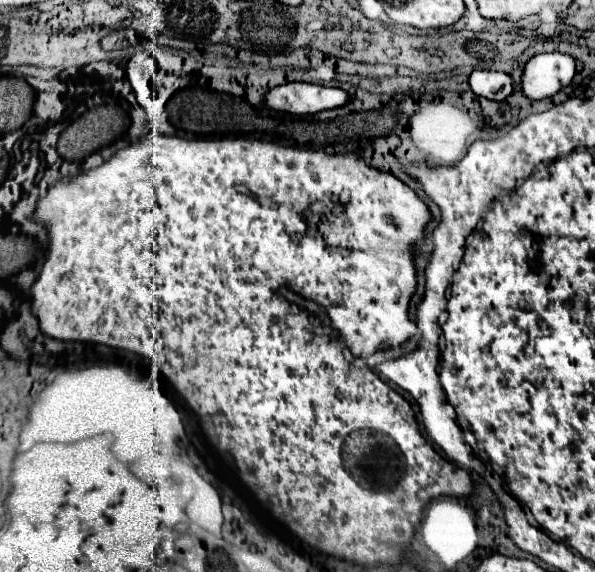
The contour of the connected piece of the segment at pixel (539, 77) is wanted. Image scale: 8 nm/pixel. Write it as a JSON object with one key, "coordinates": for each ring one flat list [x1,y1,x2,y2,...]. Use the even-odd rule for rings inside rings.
{"coordinates":[[545,52,533,56,523,72,523,94,541,100,557,94,575,76,575,58,563,52]]}

